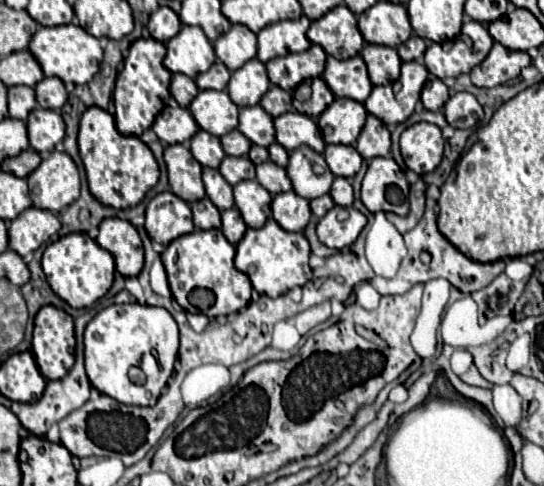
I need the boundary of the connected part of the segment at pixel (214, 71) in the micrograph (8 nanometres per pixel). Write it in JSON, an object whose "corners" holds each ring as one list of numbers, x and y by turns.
{"corners":[[217,59,209,67,209,71,199,73,195,77,195,83,197,83,199,89,225,89,227,83,229,83,229,79,231,79,231,71]]}

